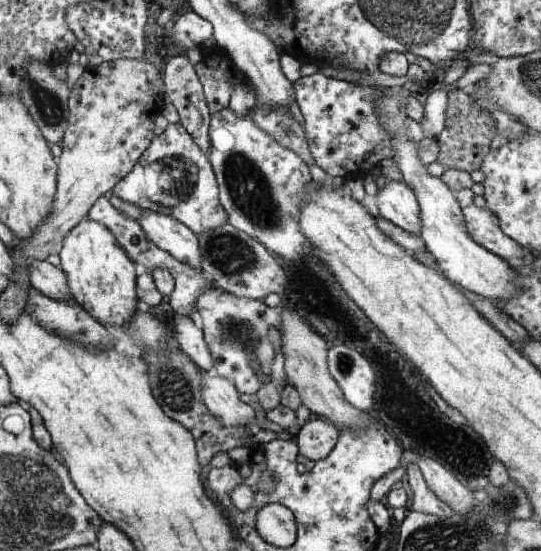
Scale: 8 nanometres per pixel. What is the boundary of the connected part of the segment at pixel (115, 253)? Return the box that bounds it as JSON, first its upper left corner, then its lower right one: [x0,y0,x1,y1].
[59,219,138,327]

